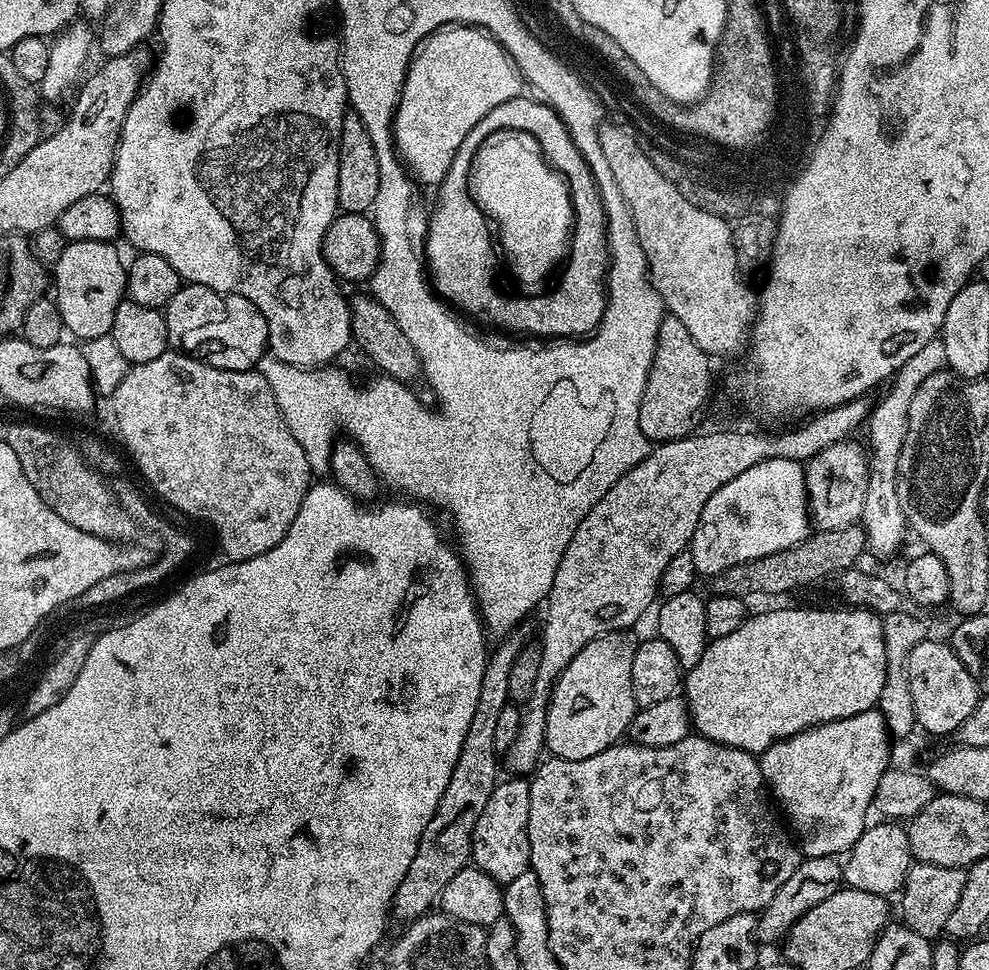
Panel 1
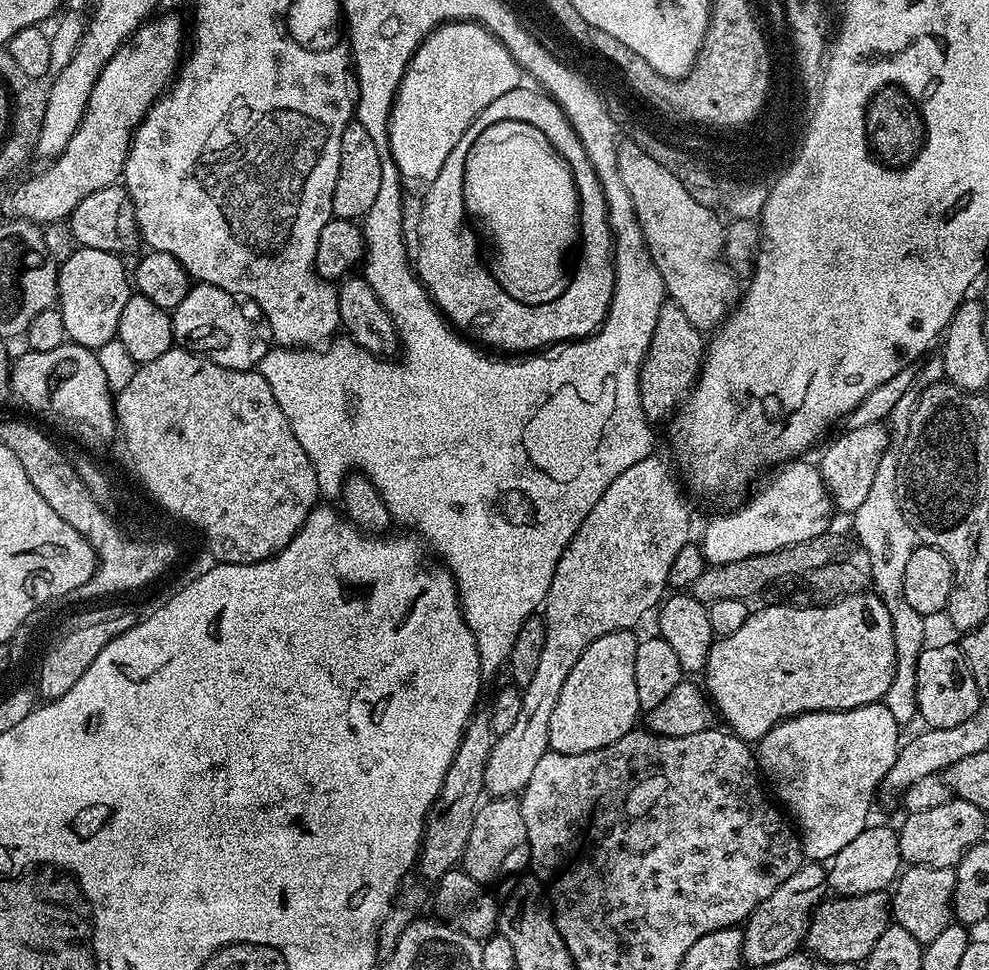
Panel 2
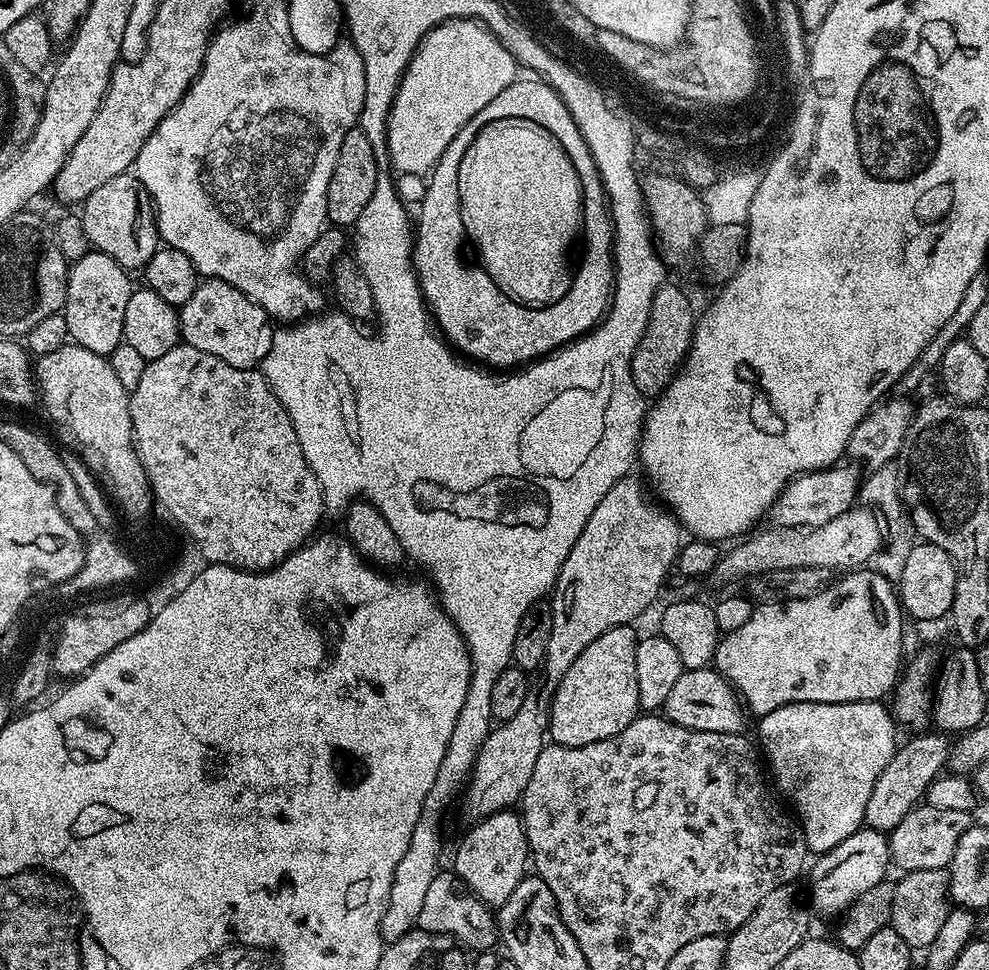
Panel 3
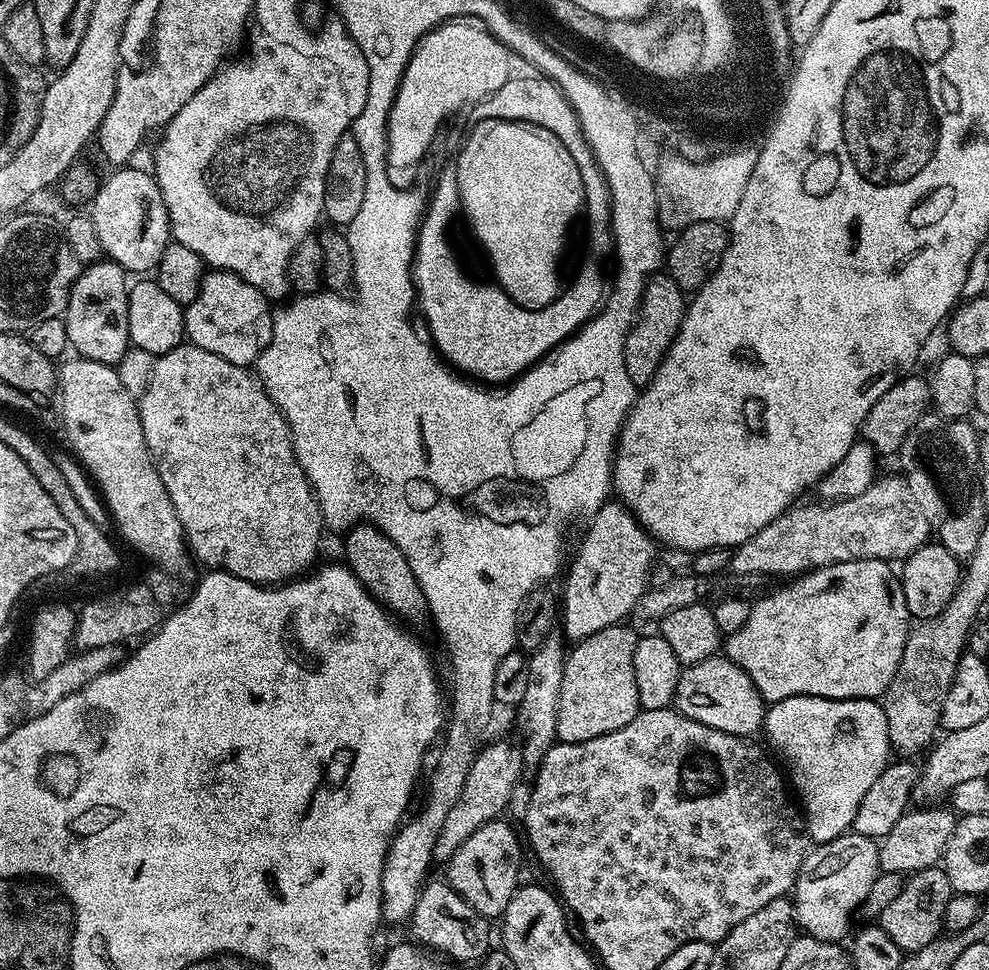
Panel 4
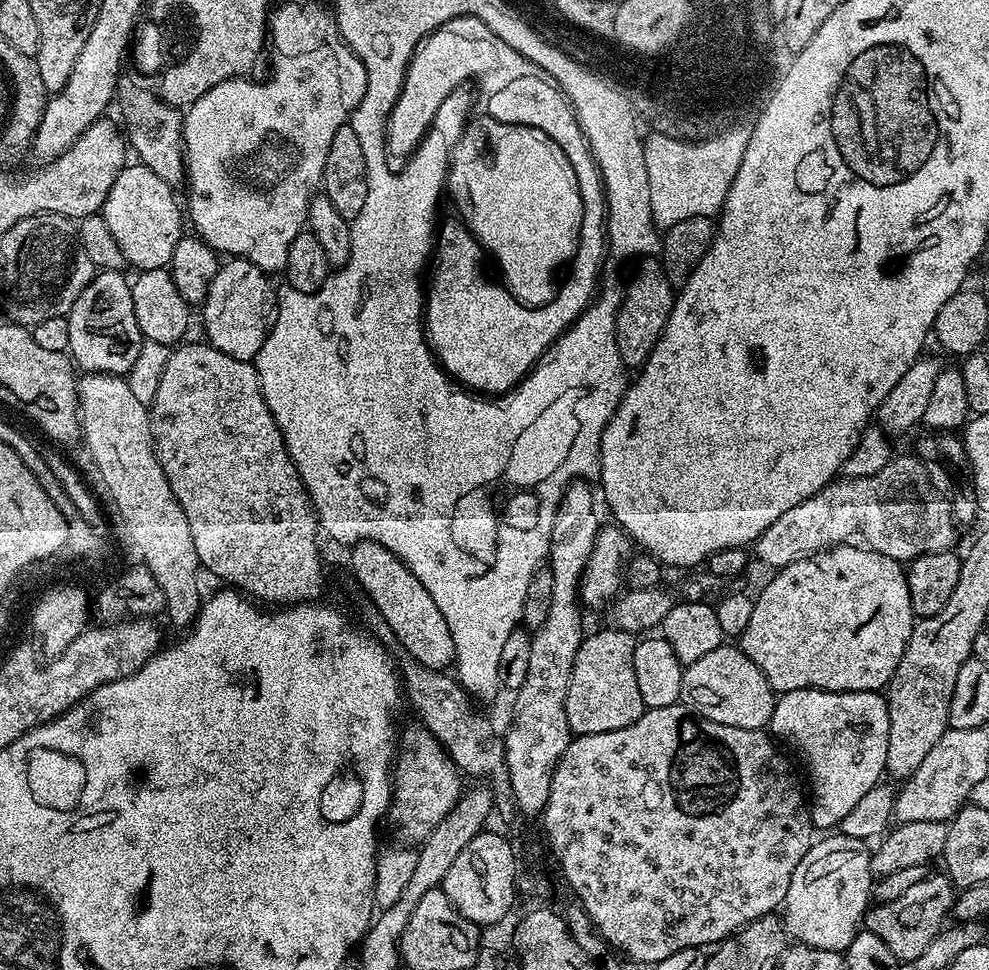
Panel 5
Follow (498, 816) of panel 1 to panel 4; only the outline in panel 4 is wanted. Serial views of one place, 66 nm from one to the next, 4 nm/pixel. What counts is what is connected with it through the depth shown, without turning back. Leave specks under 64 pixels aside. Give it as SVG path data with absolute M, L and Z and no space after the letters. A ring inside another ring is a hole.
M504 818L491 820L486 822L486 826L482 826L482 830L474 830L474 834L470 834L470 838L466 838L462 846L458 846L458 850L446 864L448 885L485 918L503 917L506 906L518 887L516 871L520 868L520 840L506 821Z

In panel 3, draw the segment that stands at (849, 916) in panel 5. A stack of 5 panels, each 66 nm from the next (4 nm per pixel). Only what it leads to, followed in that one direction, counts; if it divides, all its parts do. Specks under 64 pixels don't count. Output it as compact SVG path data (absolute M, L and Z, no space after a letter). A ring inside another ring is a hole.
M865 826L859 832L850 834L846 842L834 846L834 850L823 853L817 860L820 861L812 868L817 880L812 884L810 908L813 913L821 912L824 916L836 918L866 890L885 883L887 876L884 875L890 869L888 838L885 833L875 832L873 828Z

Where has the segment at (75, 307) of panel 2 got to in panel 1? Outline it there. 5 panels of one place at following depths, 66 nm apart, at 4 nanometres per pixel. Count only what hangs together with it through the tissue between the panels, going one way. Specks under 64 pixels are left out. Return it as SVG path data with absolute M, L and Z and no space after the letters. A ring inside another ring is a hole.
M73 240L65 243L62 250L62 258L58 258L54 265L56 280L54 276L54 288L56 293L54 299L58 310L62 314L62 322L69 333L77 336L80 342L87 342L94 338L102 338L109 335L114 326L114 314L118 306L126 298L128 287L128 273L125 261L120 261L120 252L115 243L107 240Z

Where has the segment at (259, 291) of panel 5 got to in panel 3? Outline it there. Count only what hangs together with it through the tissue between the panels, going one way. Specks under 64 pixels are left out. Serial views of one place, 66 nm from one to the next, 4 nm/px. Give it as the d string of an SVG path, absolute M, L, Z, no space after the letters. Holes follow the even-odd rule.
M204 278L197 283L194 294L179 305L180 338L194 350L206 350L222 362L239 368L256 368L266 358L274 331L274 321L249 296L221 280Z

